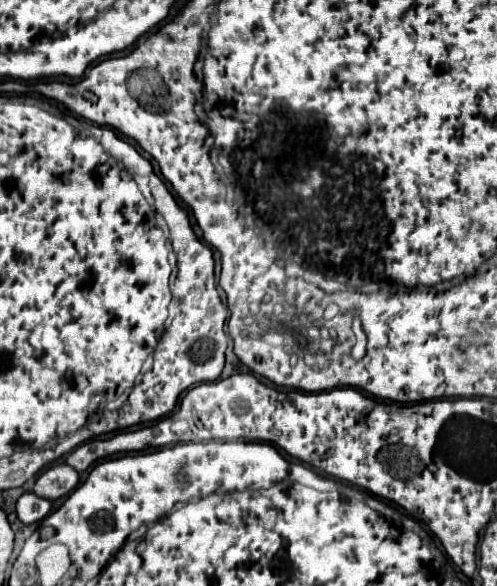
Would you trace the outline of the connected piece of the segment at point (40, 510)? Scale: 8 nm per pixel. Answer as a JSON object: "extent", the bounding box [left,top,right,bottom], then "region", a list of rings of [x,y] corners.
{"extent":[17,494,51,524],"region":[[[23,494],[19,500],[17,500],[17,516],[21,522],[25,524],[33,524],[33,522],[39,522],[43,520],[47,514],[51,512],[51,502],[49,500],[43,500],[35,494]]]}

